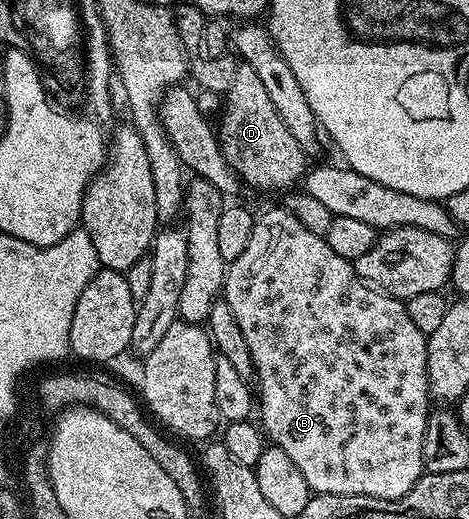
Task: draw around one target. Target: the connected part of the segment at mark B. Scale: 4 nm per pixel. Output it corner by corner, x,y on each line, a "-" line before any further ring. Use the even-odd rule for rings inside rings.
286,206
271,207
264,215
260,214
256,218
253,225
253,234
249,236
249,245
245,245
245,249
241,252
241,257
237,257
227,265
227,275
223,279
222,298
227,300
229,309
233,309
233,317
237,317
237,325
241,325
241,334
245,337
245,345
249,345
249,357
253,357
253,365
255,366
254,382
257,384
257,419
261,424
261,430
268,440
274,446
285,449
285,453
297,464
297,469
301,469
301,473
305,476
305,481
311,486
312,492
317,495
364,495
365,497
377,497
378,499
400,499
405,497
405,493
409,493
409,489
413,489
413,485
417,485
417,481
424,475
423,458
421,457
421,441
425,441
425,425
429,414
429,406
432,402
431,386
427,380
427,336
421,333
421,329
417,329
417,325
413,325
413,320
407,312
407,304
402,299
396,299
394,295
386,294
378,289
372,289
368,284
360,279
355,272
352,260
345,257
337,257
337,253
333,253
333,249
329,249
326,238
317,233
309,233
309,229
305,229
305,225
301,225
301,221
297,221
297,217

